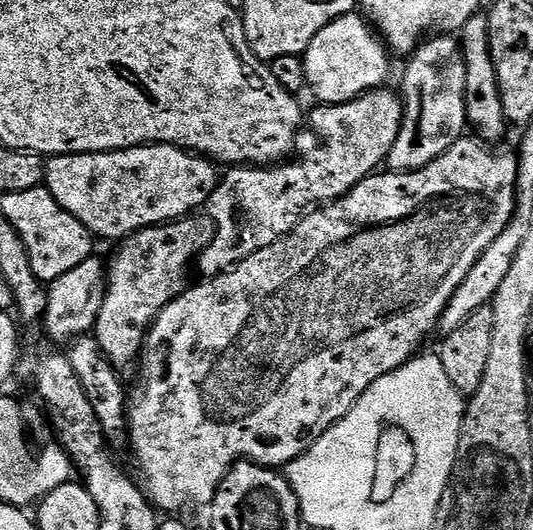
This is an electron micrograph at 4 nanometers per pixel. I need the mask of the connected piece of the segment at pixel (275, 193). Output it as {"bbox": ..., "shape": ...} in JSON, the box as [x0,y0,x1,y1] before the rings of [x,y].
{"bbox":[196,89,404,277],"shape":[[[379,89],[376,91],[368,91],[358,99],[353,99],[347,103],[336,103],[333,105],[315,106],[315,111],[308,115],[308,127],[310,123],[310,131],[318,138],[318,148],[314,151],[314,159],[306,159],[302,163],[302,167],[295,161],[286,161],[281,165],[247,165],[235,169],[227,170],[218,180],[218,188],[212,193],[212,197],[206,203],[204,214],[210,218],[210,223],[214,226],[214,236],[210,239],[210,244],[206,248],[199,250],[196,255],[196,267],[203,271],[203,276],[213,277],[229,271],[231,267],[236,266],[240,261],[244,261],[248,257],[252,257],[252,253],[256,253],[260,249],[264,249],[268,245],[272,245],[278,239],[283,239],[290,230],[302,220],[303,215],[307,214],[308,206],[306,203],[314,203],[310,205],[325,205],[334,202],[335,199],[343,199],[356,185],[360,185],[367,177],[375,174],[385,164],[388,153],[392,153],[392,147],[396,145],[396,139],[400,137],[400,129],[402,128],[402,118],[404,117],[404,109],[402,108],[402,96],[397,90],[386,91],[387,89]]]}

